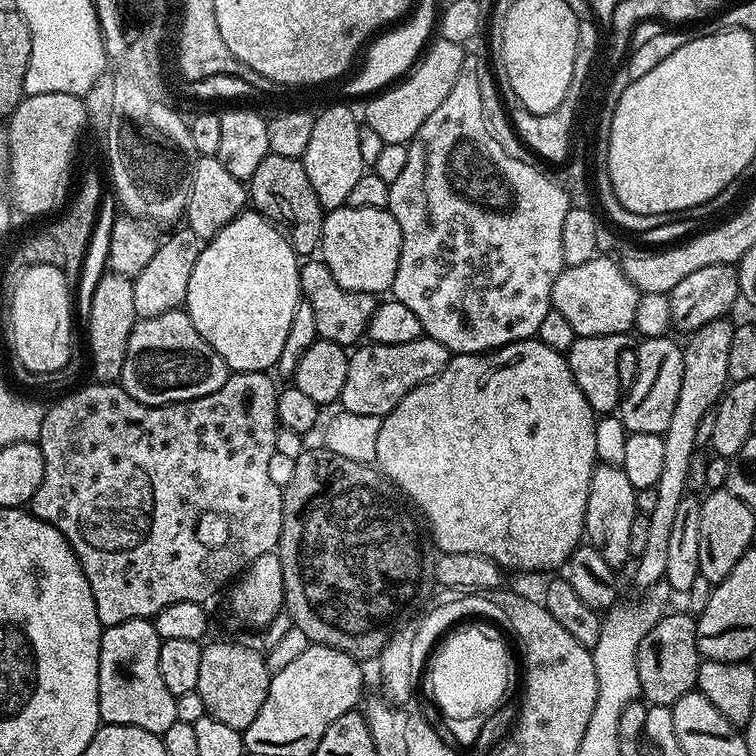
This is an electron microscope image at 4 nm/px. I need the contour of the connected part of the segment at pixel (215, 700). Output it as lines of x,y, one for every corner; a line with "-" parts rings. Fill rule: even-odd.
212,642
202,648
195,691
200,693
205,713
243,732
254,722
269,692
271,673
266,659
254,649
230,642

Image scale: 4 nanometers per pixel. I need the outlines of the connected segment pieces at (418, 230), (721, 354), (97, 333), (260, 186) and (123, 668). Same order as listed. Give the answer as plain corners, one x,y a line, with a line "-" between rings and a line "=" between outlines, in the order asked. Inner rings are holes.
471,66
462,68
461,73
458,74
457,81
450,89
450,94
447,95
441,103
439,103
438,110
434,114
430,114
422,123
420,129
417,130
415,139
408,144
408,157
406,158
406,167
402,169
402,175
394,178
394,182
388,185
388,211
394,214
394,218
398,222
398,230
402,230
402,258
398,258
398,274
394,274
394,282
390,289
391,295
398,301
402,302
402,306
406,306
418,318
418,322
422,322
422,330
425,336
429,336
431,340
442,342
442,346
446,346
449,353
459,354
462,356
471,356
473,354
483,354
485,352
494,352
497,348
505,348
507,344
517,344
519,340
531,340
536,335
538,326
542,326
542,318
546,318
546,314
553,311
552,307
552,291
554,290
554,282
558,282
558,274
566,267
564,259
562,258
562,225
565,222
566,214
570,207
570,197
564,192
563,186
555,179
552,180
544,172
539,172
532,164
527,164
524,160
519,160
516,156
511,156
502,145
496,141
494,133
488,129
488,116
484,113
484,88
480,85
480,76
475,72
=
725,318
706,322
697,332
687,337
688,344
683,345
684,369
682,370
682,390
678,390
678,406
674,406
674,415
670,417
670,426
664,437
664,457
662,478
656,483
652,512
647,513
650,531
646,533
646,547
642,554
635,557
636,584
640,590
655,586
666,576
666,558
669,556
670,530
677,517
678,504
686,495
684,487
688,484
688,471
692,468
692,455
696,452
696,441
700,436
698,426
702,418
711,413
720,401
720,395
728,387
728,367
730,366
730,338
734,338
734,324
=
111,270
105,271
104,276
98,282
94,289
93,301
90,302
89,312
86,315
88,321
88,352
92,355
90,358
90,370
97,381
101,384
111,384
119,381
122,374
122,362
126,362
126,342
130,342
132,328
136,325
138,317
134,310
134,290
132,289
132,280
127,276
118,274
=
269,152
266,158
262,158
258,170
254,170
252,179
247,181
246,187
251,207
261,212
284,233
297,257
312,258
317,255
326,210
318,202
314,186
310,186
310,178
306,175
303,159
286,158
282,154
=
130,619
103,629
98,670
99,712
103,723
134,725
159,736
177,725
176,696
170,693
160,672
162,643
149,619

